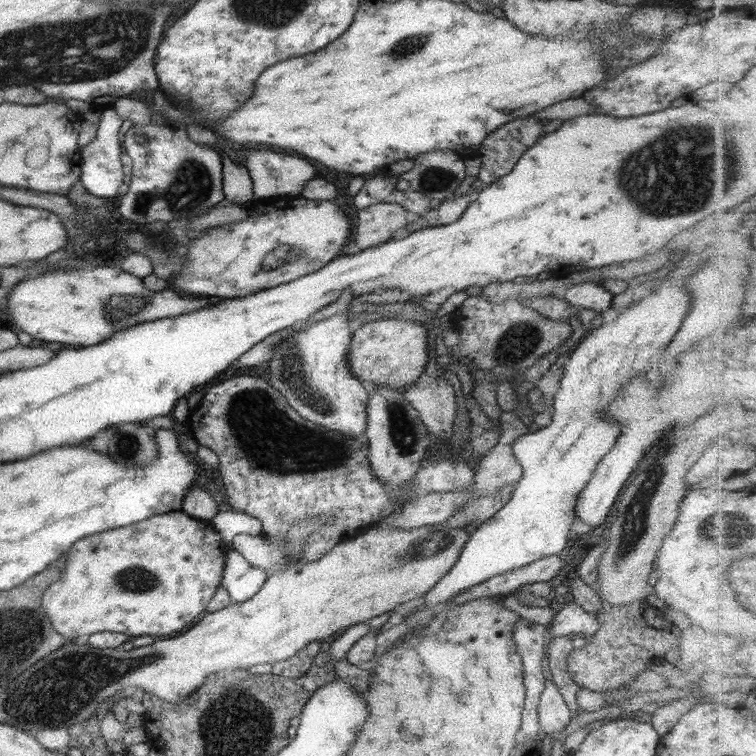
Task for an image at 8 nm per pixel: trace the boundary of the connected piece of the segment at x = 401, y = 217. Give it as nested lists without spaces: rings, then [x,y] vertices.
[[[378,203],[372,206],[358,209],[358,216],[356,216],[356,232],[354,232],[354,242],[360,246],[360,248],[370,248],[370,246],[376,246],[376,244],[382,244],[382,242],[388,242],[390,238],[394,238],[394,234],[400,228],[406,228],[408,226],[408,220],[406,216],[408,210],[404,206],[396,203]]]

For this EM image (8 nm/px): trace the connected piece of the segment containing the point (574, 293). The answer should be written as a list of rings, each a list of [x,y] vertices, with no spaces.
[[[584,282],[568,287],[563,296],[571,305],[593,309],[595,313],[608,310],[612,306],[615,294],[602,290],[602,286],[594,282]]]

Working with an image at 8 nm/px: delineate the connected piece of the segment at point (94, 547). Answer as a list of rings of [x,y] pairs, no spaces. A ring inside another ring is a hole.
[[[172,510],[78,539],[64,556],[66,568],[62,578],[44,592],[42,605],[54,630],[66,640],[104,631],[129,636],[176,634],[199,617],[213,600],[221,587],[225,556],[222,535],[212,523],[199,521],[181,510]]]

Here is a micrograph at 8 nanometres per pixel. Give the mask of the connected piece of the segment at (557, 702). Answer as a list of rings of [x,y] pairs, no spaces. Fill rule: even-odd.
[[[549,674],[540,702],[538,719],[541,730],[558,735],[570,723],[571,710]]]

